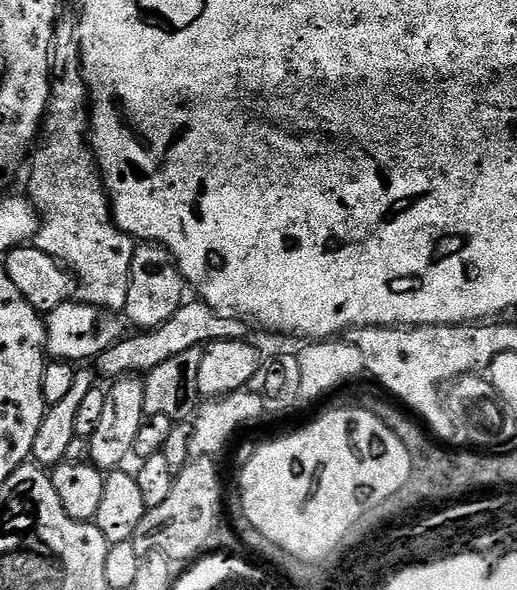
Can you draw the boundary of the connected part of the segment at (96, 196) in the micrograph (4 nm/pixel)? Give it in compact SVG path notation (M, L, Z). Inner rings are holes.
M62 17L53 37L53 73L49 87L49 107L45 109L45 121L39 141L31 154L33 171L29 174L27 197L38 211L43 212L41 227L37 230L36 246L47 256L60 262L75 279L80 301L88 306L102 306L104 310L124 311L127 304L128 286L132 278L132 258L138 243L124 234L113 220L113 208L105 180L97 166L97 158L87 135L91 130L91 103L89 87L85 84L85 70L81 66L81 41L77 35L78 19Z

